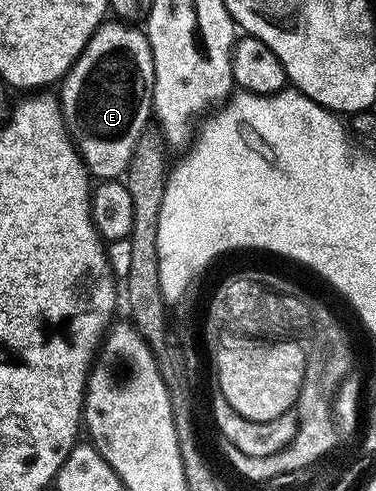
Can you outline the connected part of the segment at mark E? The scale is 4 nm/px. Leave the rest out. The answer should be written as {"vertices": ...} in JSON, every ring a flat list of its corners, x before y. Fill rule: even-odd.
{"vertices":[[118,19,104,20,99,30,89,39,75,65,61,82,63,118,67,134,75,142,75,150,81,155,87,172,92,178,113,181,122,178,130,167,134,148,153,117,153,51,142,28]]}

